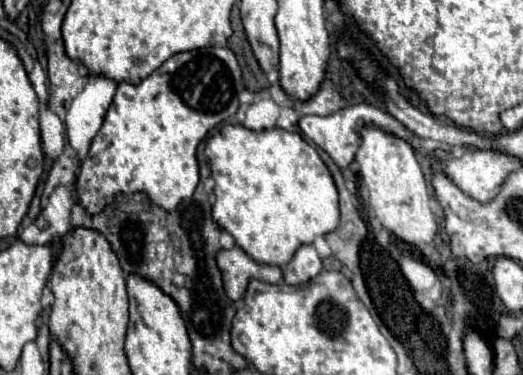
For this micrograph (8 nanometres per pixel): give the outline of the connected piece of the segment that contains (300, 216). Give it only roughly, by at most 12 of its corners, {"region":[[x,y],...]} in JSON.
{"region":[[280,127],[206,141],[212,217],[284,267],[338,227],[316,149]]}

